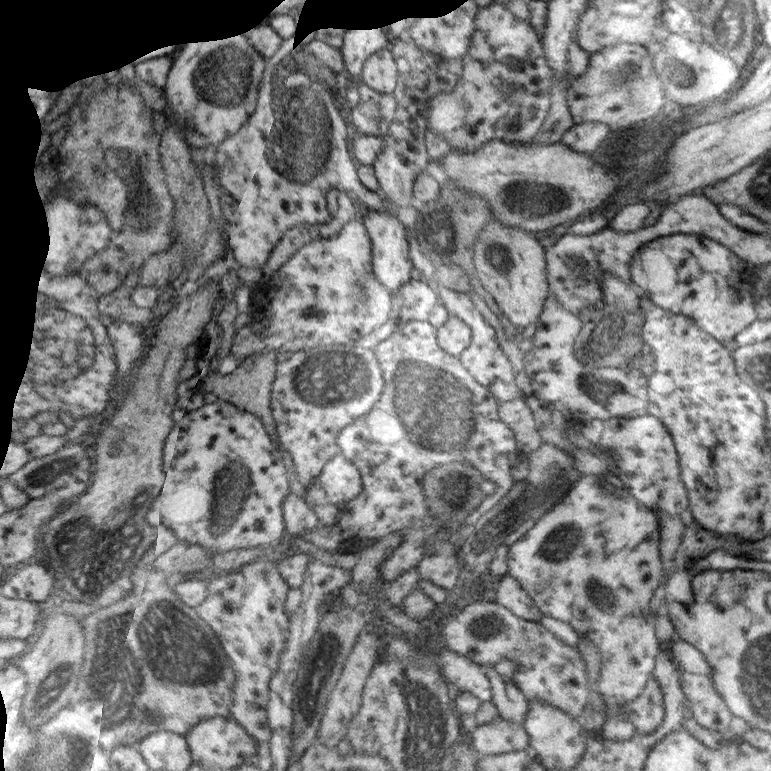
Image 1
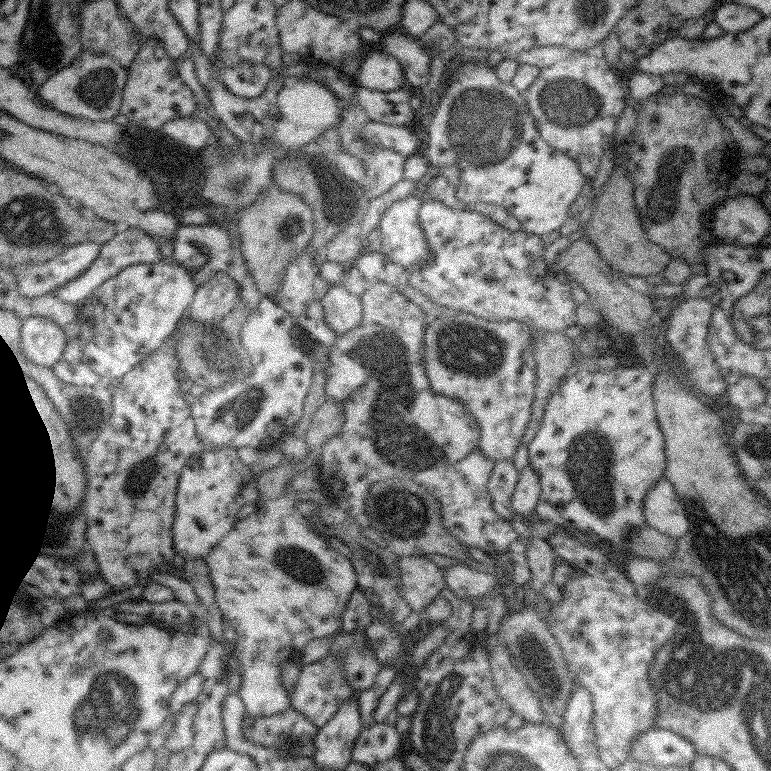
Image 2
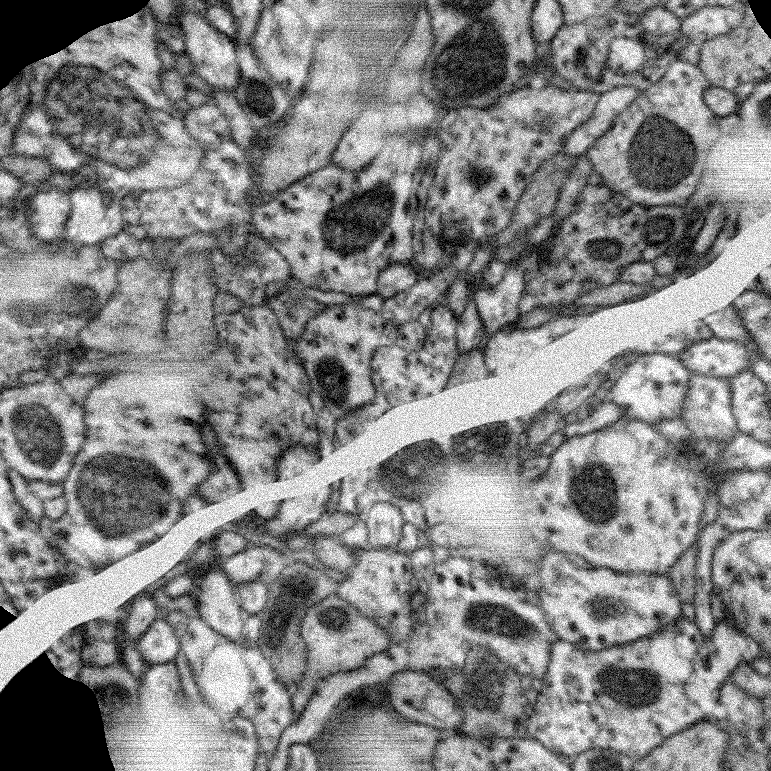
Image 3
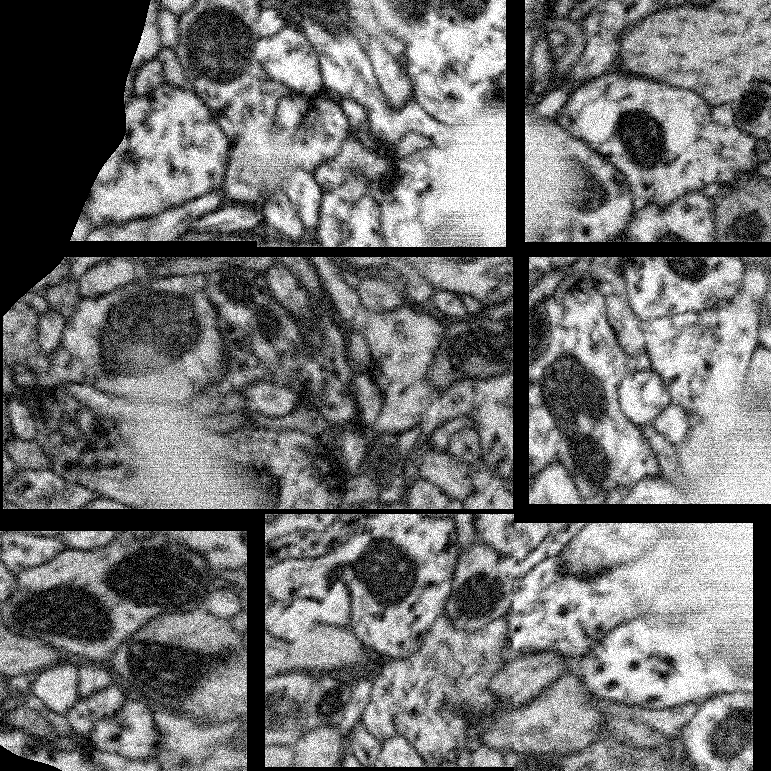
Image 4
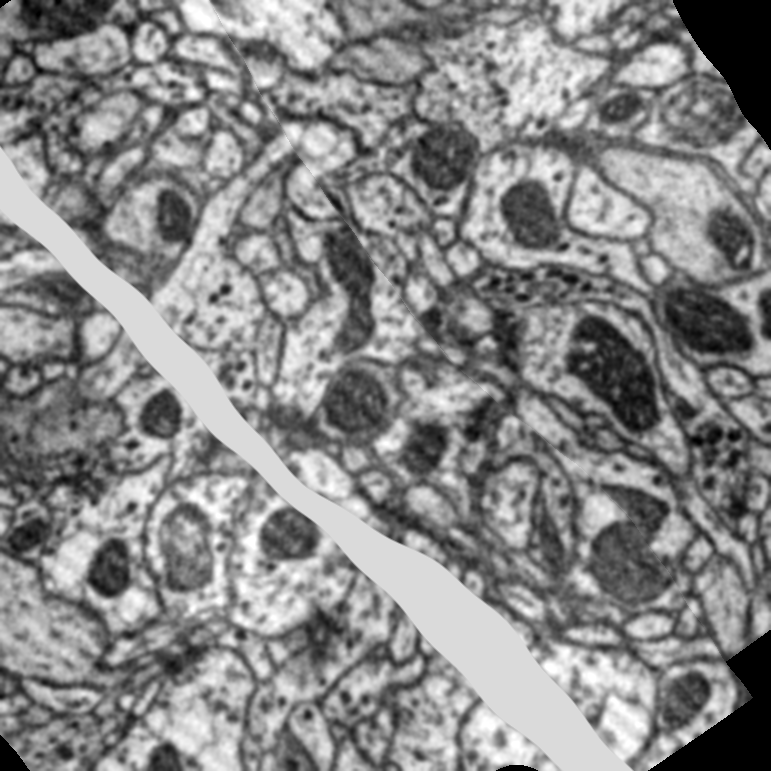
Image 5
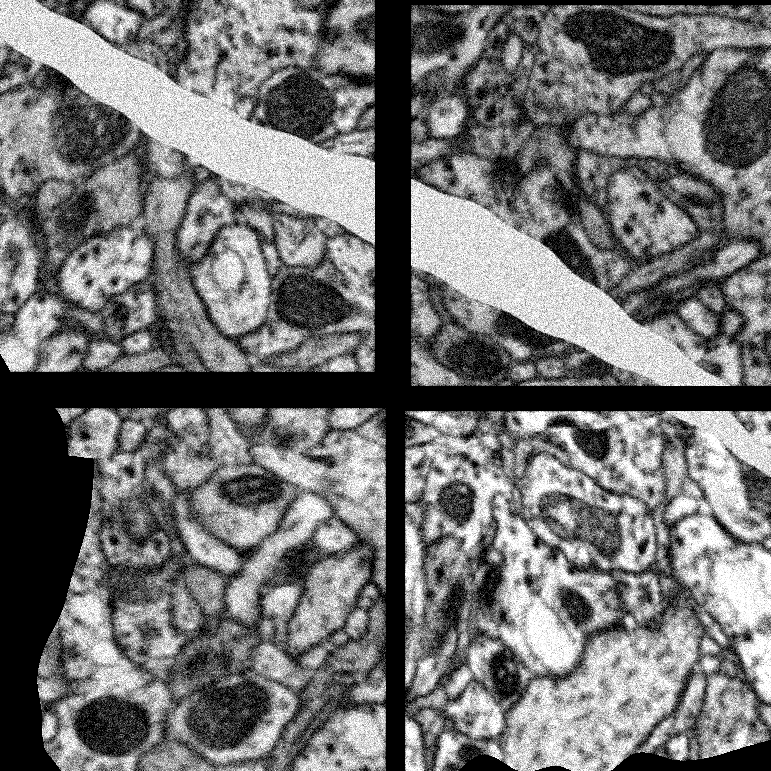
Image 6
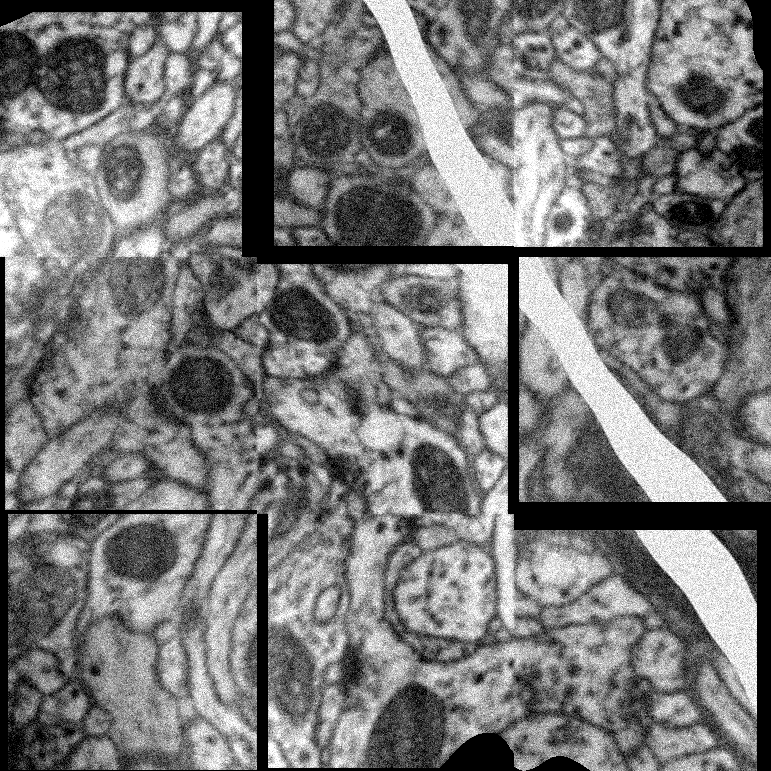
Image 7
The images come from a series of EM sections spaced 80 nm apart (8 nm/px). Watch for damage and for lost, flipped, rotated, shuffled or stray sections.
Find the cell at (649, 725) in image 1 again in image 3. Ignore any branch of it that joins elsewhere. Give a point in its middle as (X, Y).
(756, 410)

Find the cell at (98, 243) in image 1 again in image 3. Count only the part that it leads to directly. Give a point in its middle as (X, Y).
(48, 213)

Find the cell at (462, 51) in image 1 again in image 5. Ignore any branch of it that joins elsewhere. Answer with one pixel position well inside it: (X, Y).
(102, 51)

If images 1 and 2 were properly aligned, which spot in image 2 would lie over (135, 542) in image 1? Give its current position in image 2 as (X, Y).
(709, 552)

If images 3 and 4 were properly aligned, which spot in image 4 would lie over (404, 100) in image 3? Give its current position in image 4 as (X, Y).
(229, 620)

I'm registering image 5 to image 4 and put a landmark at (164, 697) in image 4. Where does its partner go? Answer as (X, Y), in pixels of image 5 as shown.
(739, 197)

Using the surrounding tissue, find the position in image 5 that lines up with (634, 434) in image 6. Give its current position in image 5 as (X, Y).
(309, 579)

